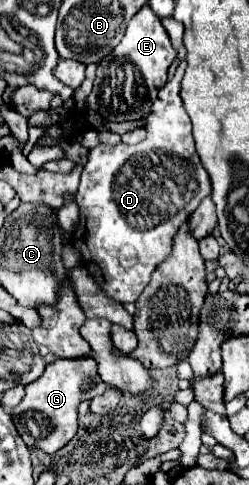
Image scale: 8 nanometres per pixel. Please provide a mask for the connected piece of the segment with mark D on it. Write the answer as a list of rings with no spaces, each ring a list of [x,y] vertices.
[[[185,61],[179,63],[175,75],[159,89],[159,95],[157,95],[155,103],[151,105],[151,109],[149,109],[149,113],[145,117],[145,121],[147,121],[147,137],[145,137],[145,141],[141,141],[137,145],[119,143],[115,147],[111,147],[111,145],[97,145],[95,149],[89,151],[89,161],[83,167],[81,183],[79,183],[77,195],[75,195],[75,201],[79,205],[79,223],[77,223],[77,229],[73,233],[73,247],[81,253],[83,265],[87,267],[87,271],[91,273],[91,277],[95,279],[95,283],[99,283],[99,287],[105,291],[105,295],[111,297],[117,303],[123,303],[123,305],[125,303],[133,303],[133,301],[139,299],[139,295],[143,293],[145,285],[149,283],[151,273],[155,271],[155,267],[171,253],[171,239],[173,239],[175,231],[179,229],[179,223],[183,223],[183,219],[187,219],[189,213],[193,213],[197,209],[197,205],[203,201],[203,197],[207,197],[211,193],[211,179],[209,179],[209,173],[205,171],[205,167],[201,165],[199,155],[195,153],[195,143],[193,143],[193,135],[191,135],[191,121],[187,119],[185,109],[183,109],[183,101],[179,97],[179,83],[183,79],[183,73],[185,73]]]

